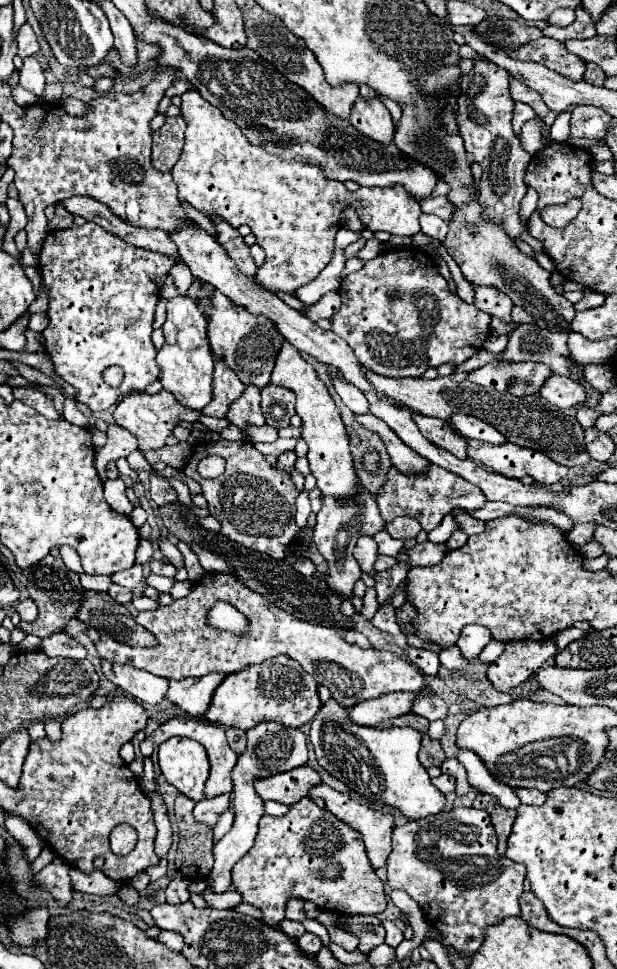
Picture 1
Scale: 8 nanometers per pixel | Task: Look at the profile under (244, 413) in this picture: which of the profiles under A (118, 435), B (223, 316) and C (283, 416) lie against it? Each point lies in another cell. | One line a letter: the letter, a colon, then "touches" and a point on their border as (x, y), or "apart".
A: apart
B: touches (254, 386)
C: touches (260, 407)

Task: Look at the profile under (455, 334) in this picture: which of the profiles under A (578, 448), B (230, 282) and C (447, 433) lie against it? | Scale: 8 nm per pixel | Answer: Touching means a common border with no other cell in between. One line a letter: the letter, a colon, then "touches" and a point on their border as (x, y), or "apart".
A: touches (389, 376)
B: touches (349, 346)
C: apart

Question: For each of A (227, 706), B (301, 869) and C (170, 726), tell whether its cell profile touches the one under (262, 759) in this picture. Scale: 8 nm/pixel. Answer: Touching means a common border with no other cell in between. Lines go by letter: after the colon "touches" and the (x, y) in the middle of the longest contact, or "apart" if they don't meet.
A: touches (275, 721)
B: touches (247, 852)
C: touches (231, 773)

